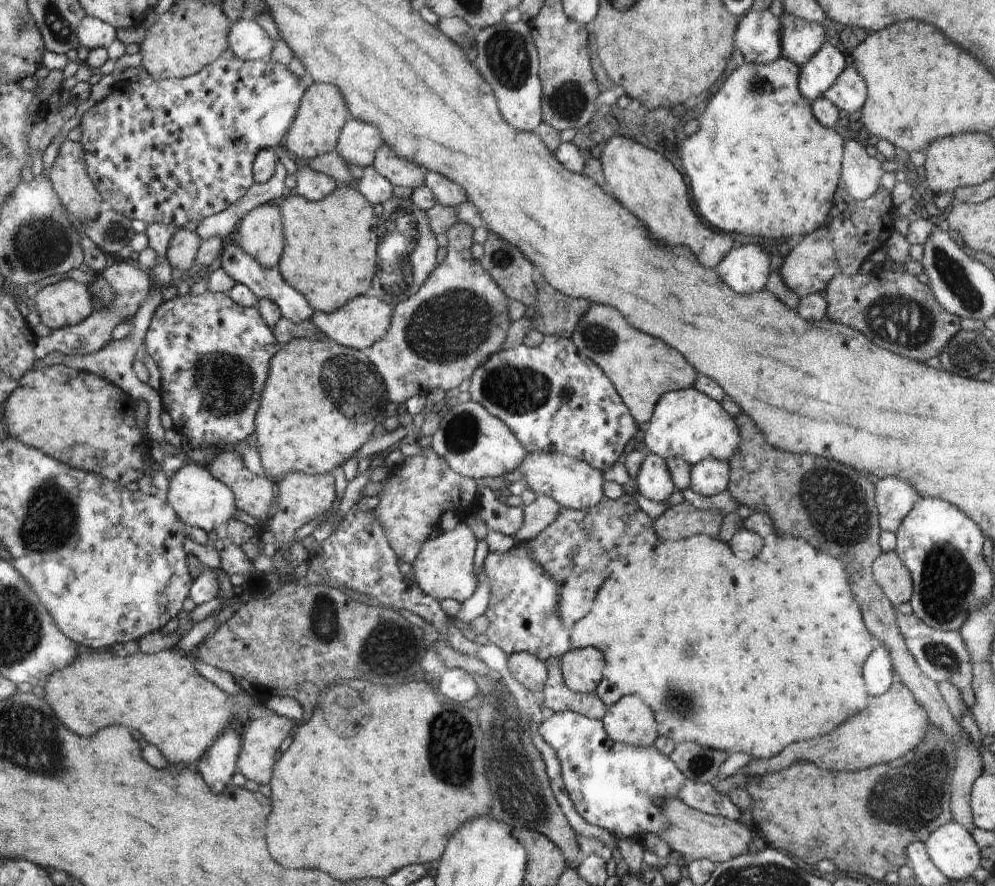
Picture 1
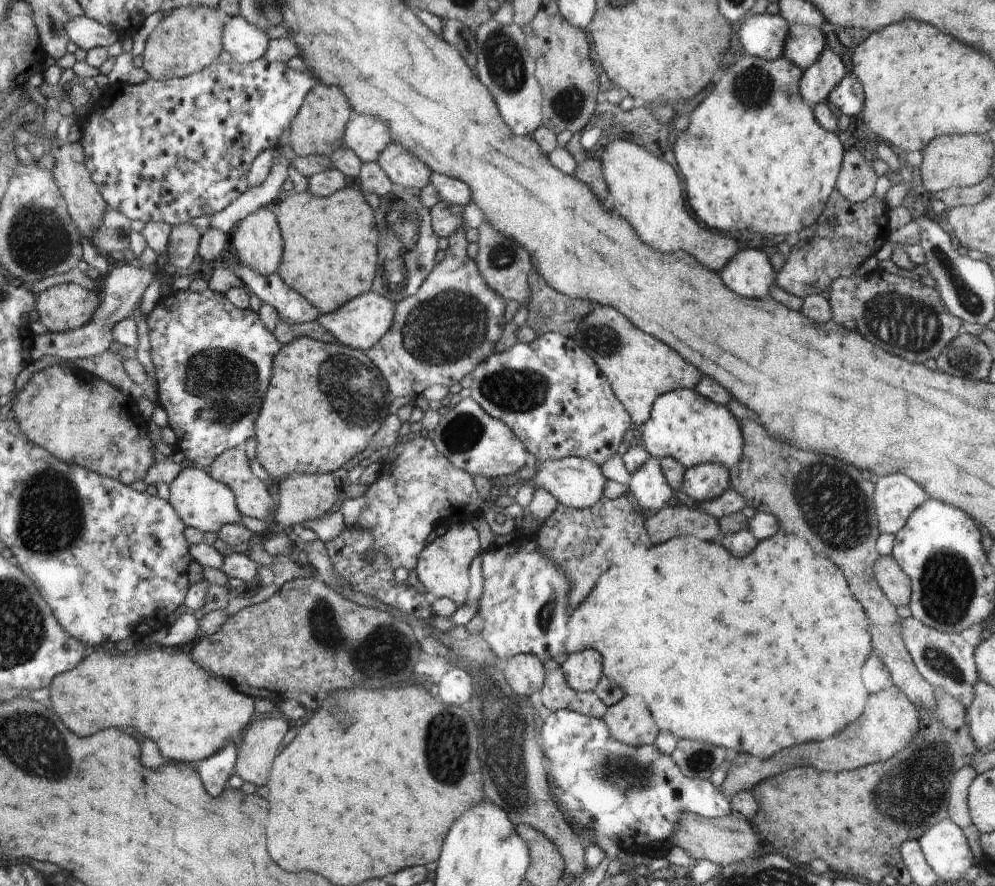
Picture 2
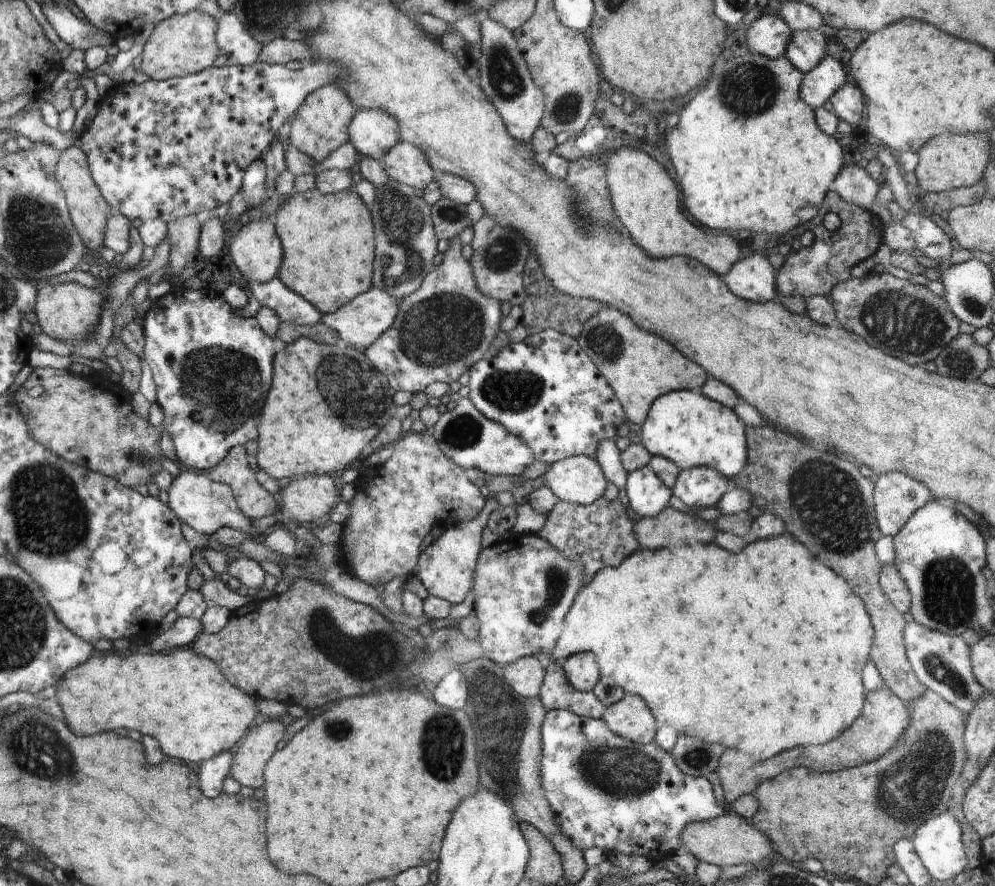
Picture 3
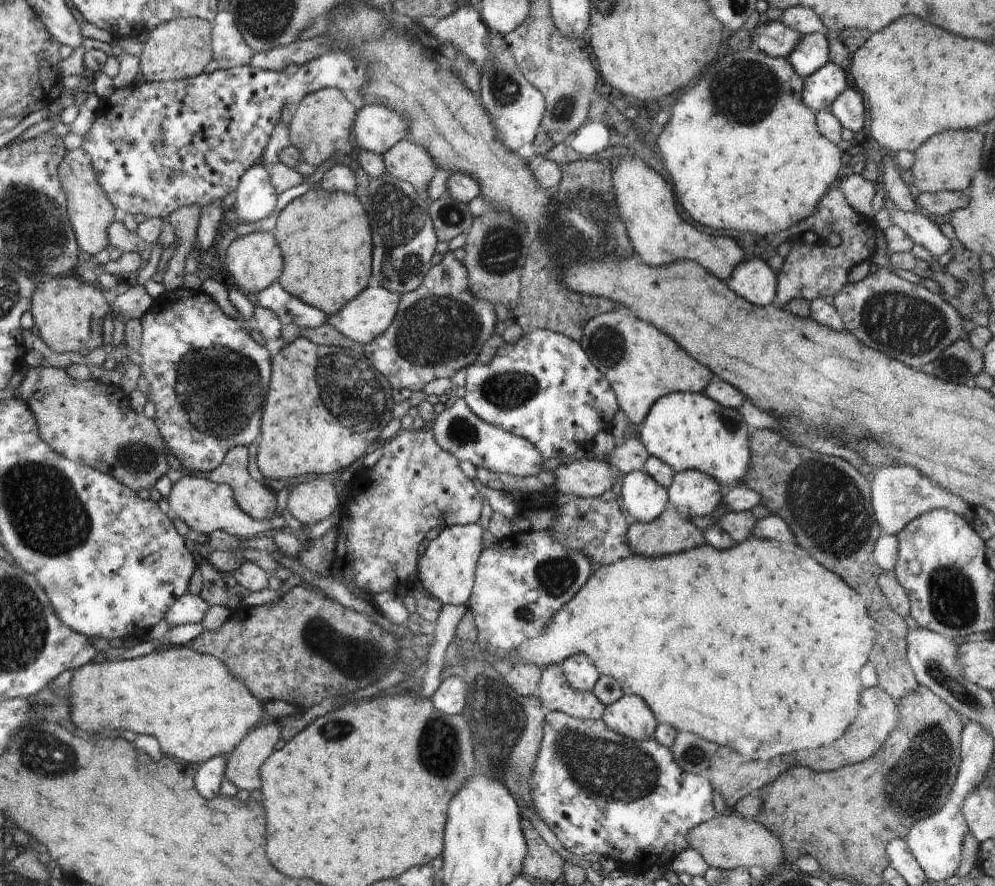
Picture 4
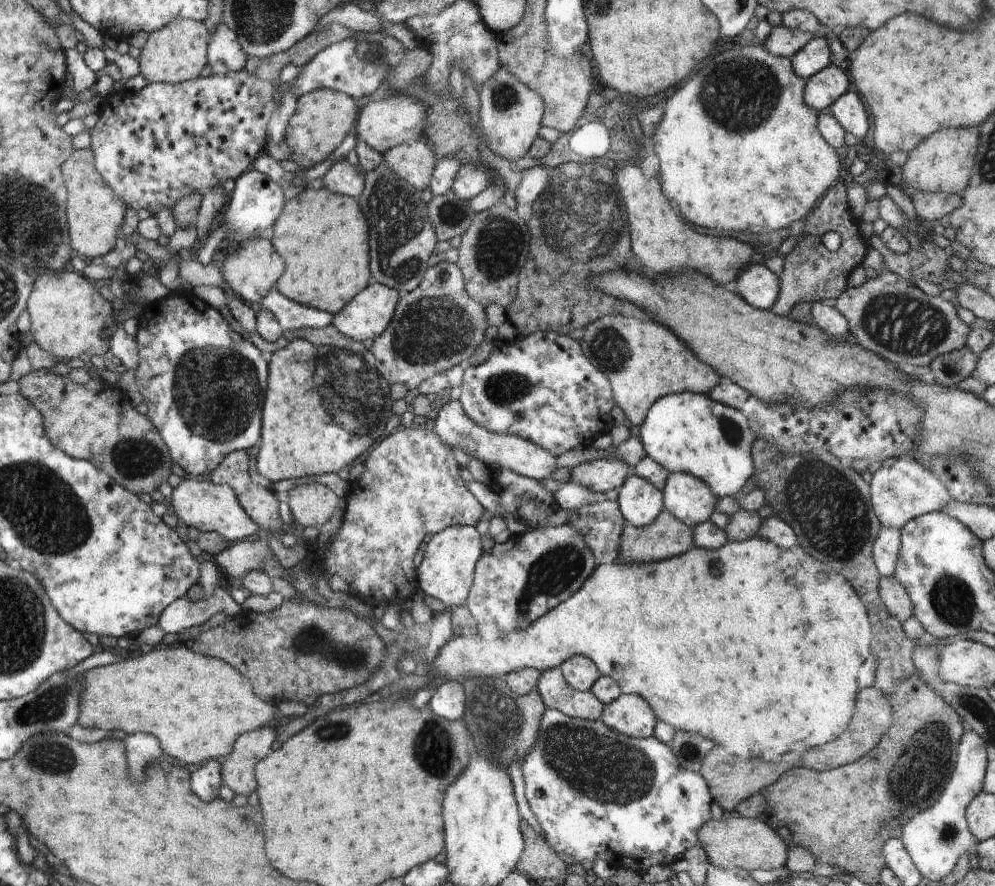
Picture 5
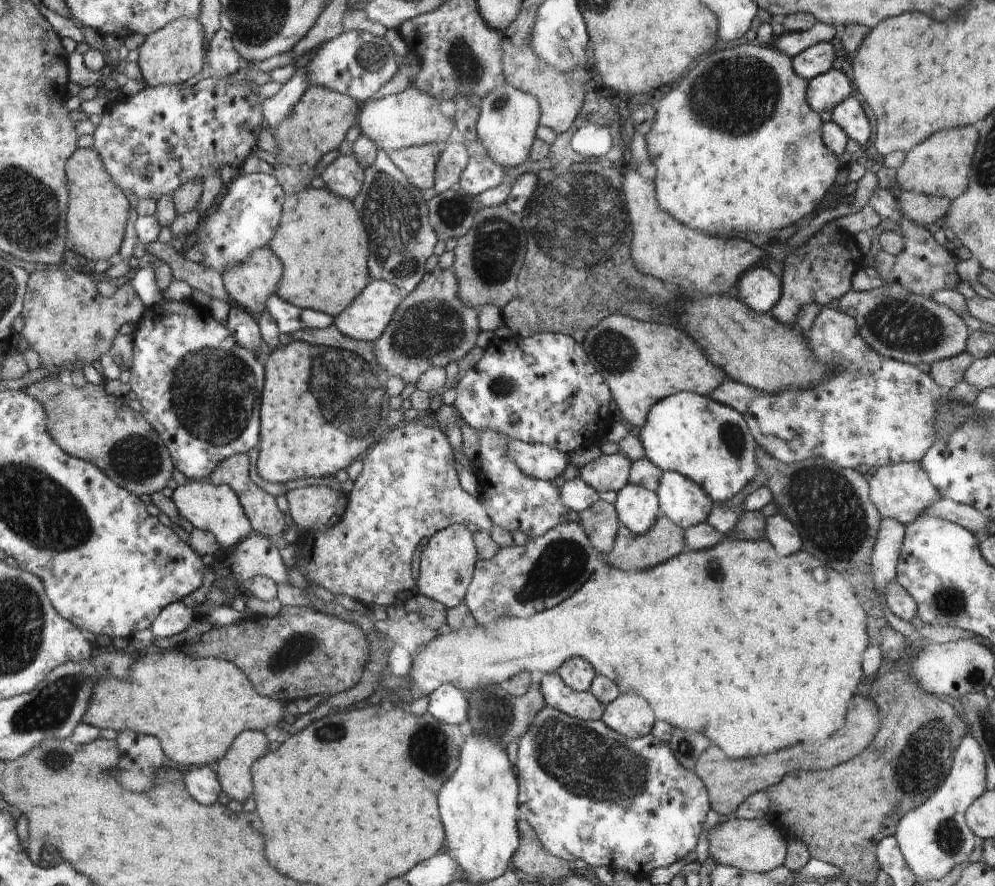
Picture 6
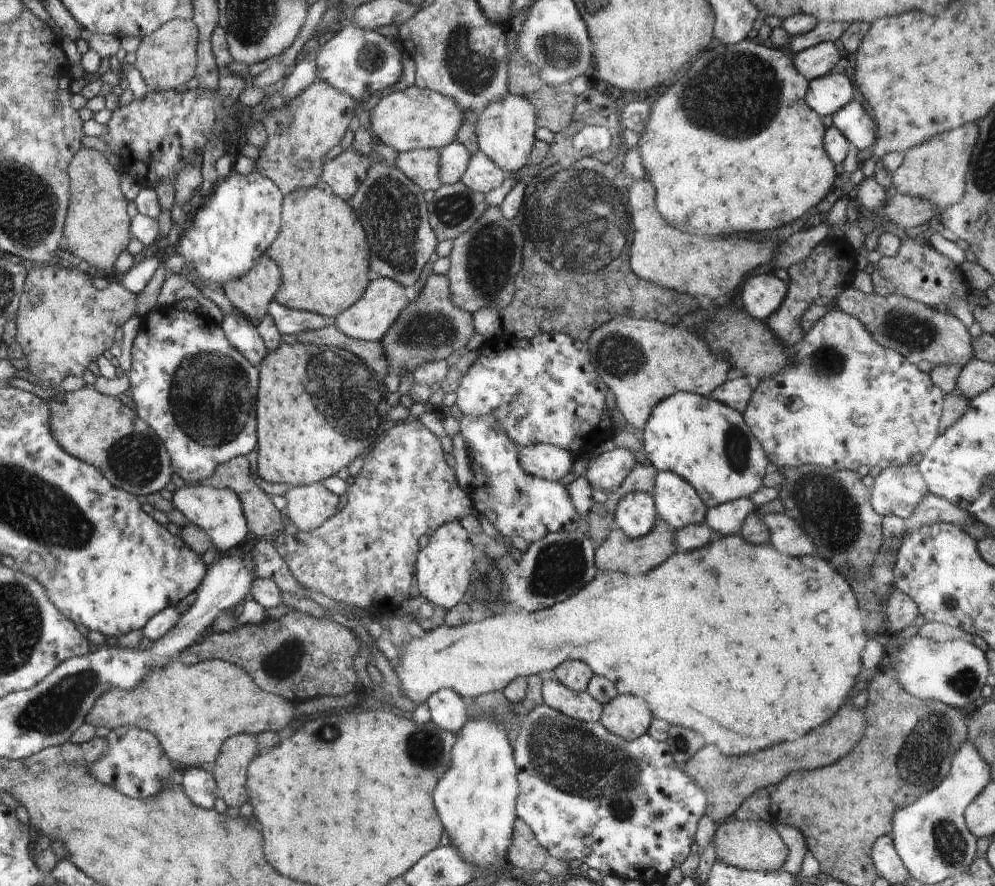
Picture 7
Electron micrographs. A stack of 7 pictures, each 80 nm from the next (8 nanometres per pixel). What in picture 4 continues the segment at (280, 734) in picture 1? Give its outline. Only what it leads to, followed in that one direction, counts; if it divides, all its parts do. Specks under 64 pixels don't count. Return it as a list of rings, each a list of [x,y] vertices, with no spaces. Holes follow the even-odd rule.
[[[276,724],[257,726],[228,754],[227,778],[237,789],[258,790],[260,770],[264,761],[274,752],[274,744],[281,740]]]

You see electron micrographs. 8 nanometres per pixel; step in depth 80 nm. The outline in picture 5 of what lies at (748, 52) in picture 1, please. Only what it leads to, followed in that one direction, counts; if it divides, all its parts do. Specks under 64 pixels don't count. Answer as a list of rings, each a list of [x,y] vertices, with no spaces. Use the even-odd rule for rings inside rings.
[[[774,25],[761,46],[764,46],[770,54],[790,59],[796,52],[803,49],[812,37],[825,36],[826,31],[827,28],[824,26],[818,33],[809,33],[792,30],[784,25]]]

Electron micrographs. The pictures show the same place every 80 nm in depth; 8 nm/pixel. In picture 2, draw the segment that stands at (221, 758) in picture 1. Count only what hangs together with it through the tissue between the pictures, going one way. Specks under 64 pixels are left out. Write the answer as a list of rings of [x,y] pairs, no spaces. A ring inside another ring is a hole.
[[[226,744],[223,749],[212,754],[212,757],[200,761],[195,767],[200,772],[200,778],[204,778],[204,786],[208,786],[208,790],[212,790],[212,794],[218,796],[231,781],[234,764],[236,764],[236,748],[234,744]]]

